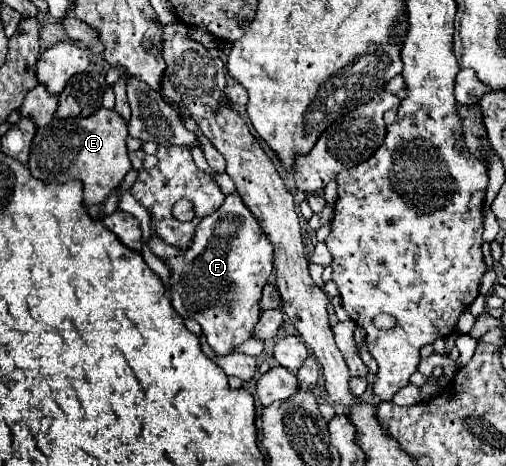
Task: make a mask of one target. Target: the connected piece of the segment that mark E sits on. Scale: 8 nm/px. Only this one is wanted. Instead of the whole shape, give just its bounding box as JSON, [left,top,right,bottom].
[29,107,131,207]

